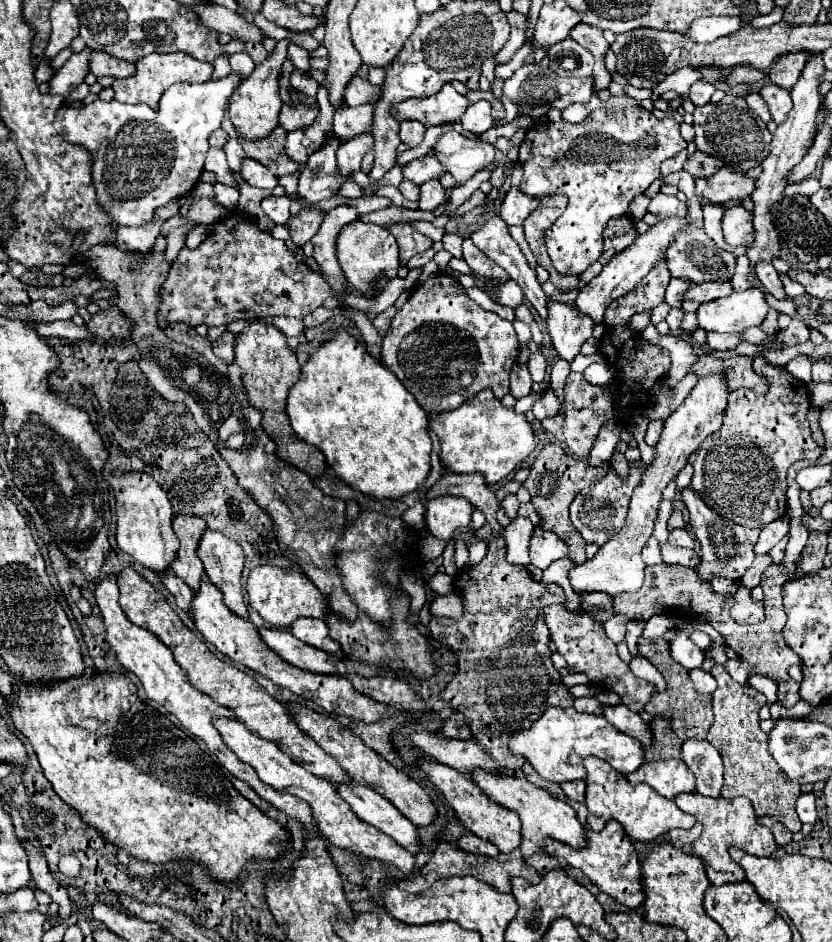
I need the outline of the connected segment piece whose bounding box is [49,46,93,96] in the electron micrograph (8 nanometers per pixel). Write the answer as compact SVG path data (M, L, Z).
M85 46L81 52L73 54L73 56L65 62L65 66L63 66L61 70L57 70L55 78L49 82L49 86L51 86L49 94L69 96L69 92L71 92L75 86L79 86L79 84L85 80L85 76L89 74L89 56L91 56L91 54L93 54L93 50L87 48L87 46Z

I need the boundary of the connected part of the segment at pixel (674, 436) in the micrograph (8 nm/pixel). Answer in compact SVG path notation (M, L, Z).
M721 374L705 376L697 382L697 386L691 390L687 400L665 420L663 434L659 436L659 442L655 446L655 460L647 466L639 486L633 490L625 526L621 528L621 532L617 532L617 536L613 536L607 544L603 544L599 548L599 552L593 560L583 562L581 566L575 566L569 572L571 586L577 594L605 592L605 594L617 596L621 592L637 592L643 586L645 564L641 560L641 550L653 534L657 510L663 500L663 490L687 464L687 458L691 456L691 452L695 452L697 446L707 436L715 434L721 428L723 412L727 406L727 396L729 396L729 390L727 390L725 378Z

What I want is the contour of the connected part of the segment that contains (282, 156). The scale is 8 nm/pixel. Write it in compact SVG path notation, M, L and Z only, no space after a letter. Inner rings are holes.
M277 126L275 132L263 140L255 140L255 142L245 142L241 140L243 144L243 150L245 154L251 158L251 160L257 160L261 162L263 166L267 166L277 178L281 176L287 176L287 174L295 174L301 170L301 164L289 160L287 152L285 152L285 128Z

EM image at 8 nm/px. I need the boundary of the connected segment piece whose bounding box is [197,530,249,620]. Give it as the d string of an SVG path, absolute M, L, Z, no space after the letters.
M205 530L197 554L205 564L205 572L209 580L223 592L225 606L233 614L247 620L249 612L245 608L241 594L241 572L245 558L237 542L229 540L221 532Z

